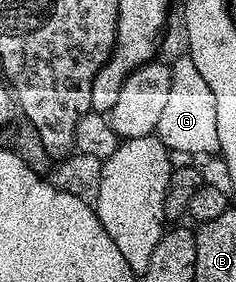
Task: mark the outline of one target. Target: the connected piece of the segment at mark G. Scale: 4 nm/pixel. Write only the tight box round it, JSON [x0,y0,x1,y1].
[155,56,219,156]

